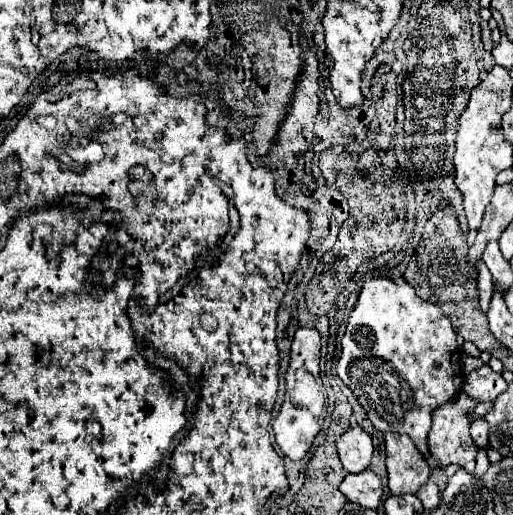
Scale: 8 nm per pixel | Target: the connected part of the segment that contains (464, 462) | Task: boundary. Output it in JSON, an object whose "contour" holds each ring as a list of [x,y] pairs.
{"contour":[[[453,399],[441,409],[433,411],[433,425],[429,431],[429,451],[439,461],[441,467],[451,463],[461,465],[465,471],[473,473],[477,449],[469,435],[467,413],[477,403],[473,399]]]}

